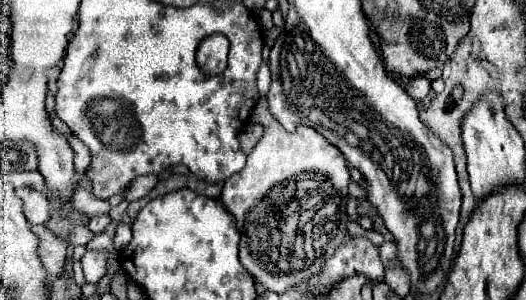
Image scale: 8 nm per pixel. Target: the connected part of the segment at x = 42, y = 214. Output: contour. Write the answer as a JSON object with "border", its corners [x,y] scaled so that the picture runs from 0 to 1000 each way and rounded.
{"border":[[[34,627],[30,647],[46,673],[49,733],[57,747],[87,747],[87,733],[95,727],[95,707],[99,707],[91,660],[80,640],[61,633],[61,627]]]}

